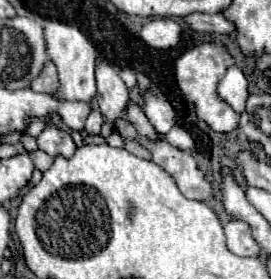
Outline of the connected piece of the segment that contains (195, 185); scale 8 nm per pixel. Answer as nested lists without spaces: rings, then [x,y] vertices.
[[[120,120],[116,124],[116,130],[122,138],[138,140],[144,148],[148,148],[152,154],[152,160],[174,178],[174,182],[178,184],[180,192],[186,198],[200,200],[200,202],[210,202],[214,198],[212,184],[206,180],[204,172],[200,170],[200,166],[196,164],[192,154],[186,154],[186,152],[170,146],[168,142],[150,142],[150,140],[138,136],[134,126],[128,120]]]

